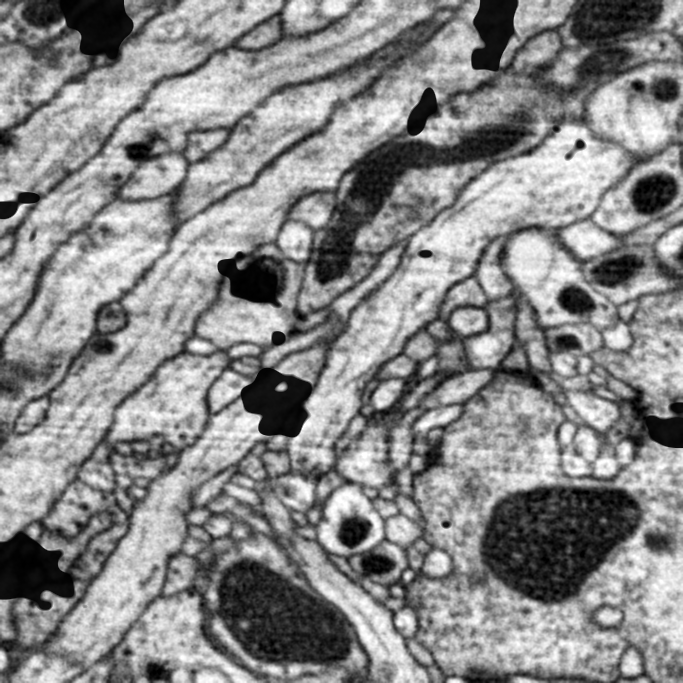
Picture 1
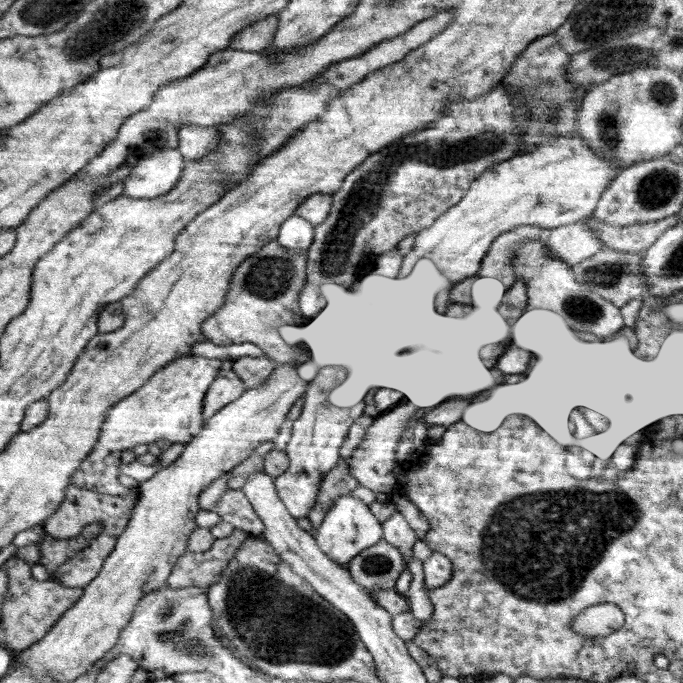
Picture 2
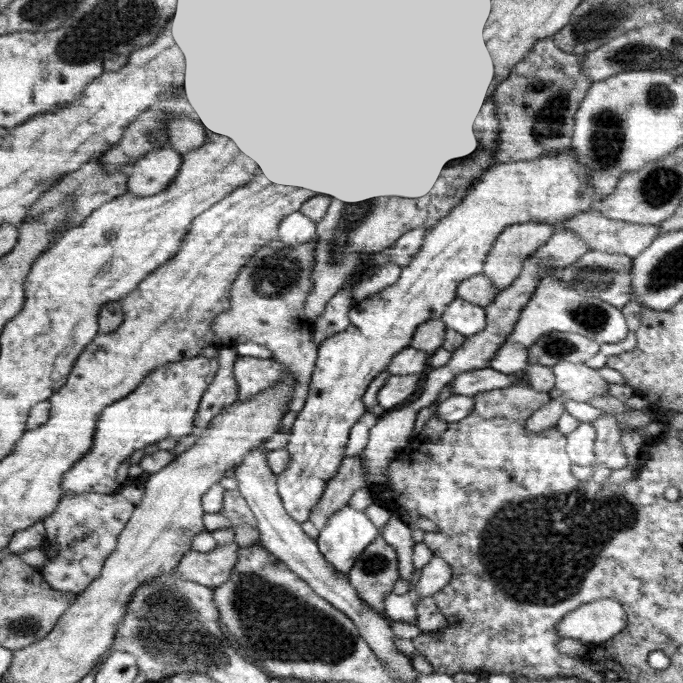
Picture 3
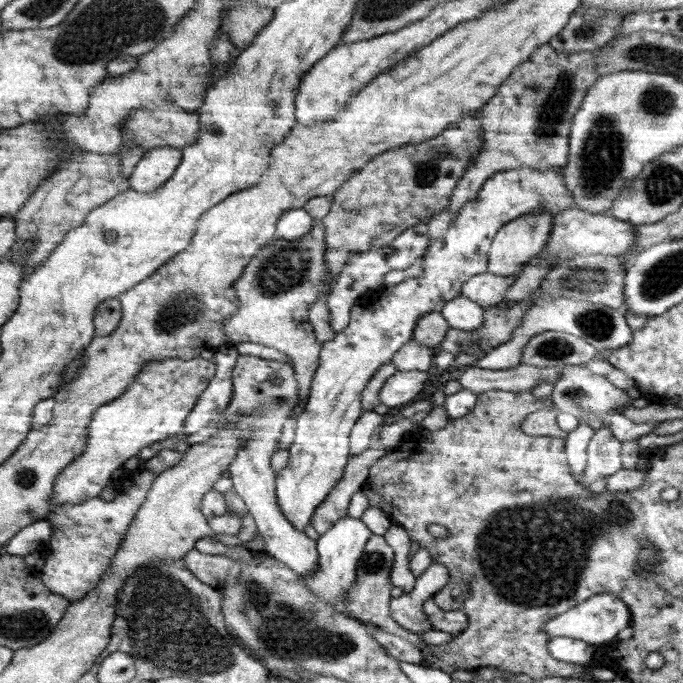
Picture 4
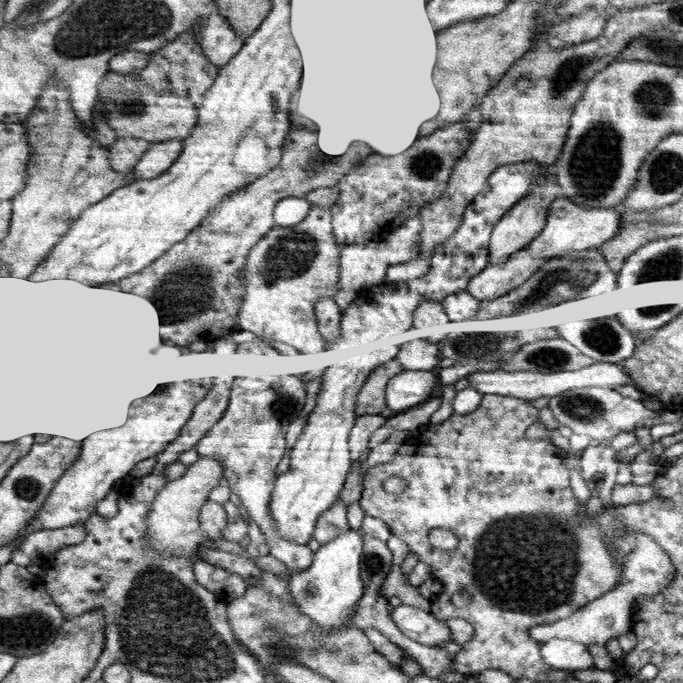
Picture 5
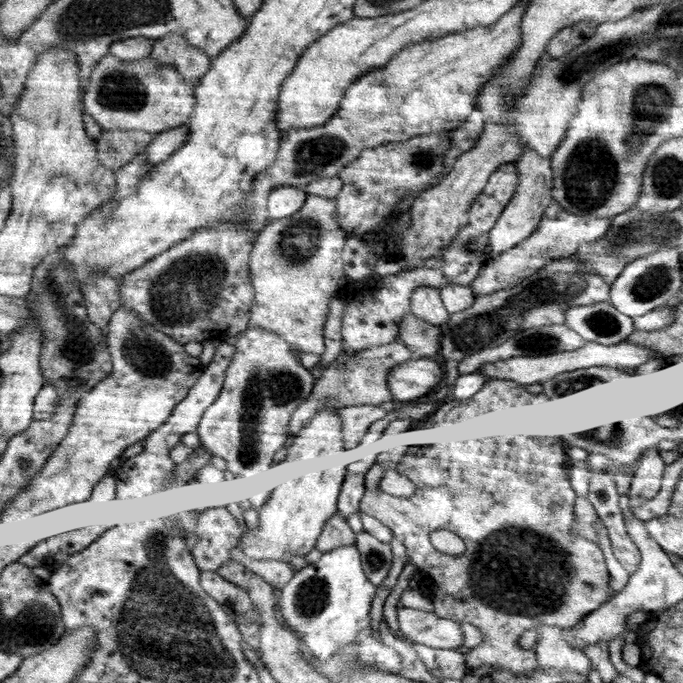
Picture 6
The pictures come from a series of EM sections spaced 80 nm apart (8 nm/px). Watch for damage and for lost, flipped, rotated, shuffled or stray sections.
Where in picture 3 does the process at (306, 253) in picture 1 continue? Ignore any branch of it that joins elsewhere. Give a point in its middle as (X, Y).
(297, 229)

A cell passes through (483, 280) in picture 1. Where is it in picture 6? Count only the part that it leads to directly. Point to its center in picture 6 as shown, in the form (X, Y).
(523, 216)

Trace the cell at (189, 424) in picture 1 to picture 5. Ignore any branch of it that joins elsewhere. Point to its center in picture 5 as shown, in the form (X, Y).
(162, 398)

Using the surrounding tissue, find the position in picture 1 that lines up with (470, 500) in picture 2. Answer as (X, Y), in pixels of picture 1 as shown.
(470, 500)

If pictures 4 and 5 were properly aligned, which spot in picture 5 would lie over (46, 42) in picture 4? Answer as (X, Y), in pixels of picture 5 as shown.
(46, 37)

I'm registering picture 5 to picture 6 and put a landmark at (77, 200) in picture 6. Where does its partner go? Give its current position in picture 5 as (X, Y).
(79, 201)

